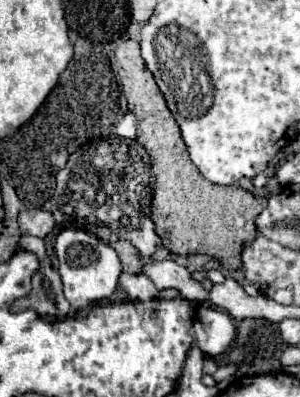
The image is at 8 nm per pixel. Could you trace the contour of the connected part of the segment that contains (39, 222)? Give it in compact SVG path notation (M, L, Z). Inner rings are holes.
M24 210L18 214L18 226L22 236L46 238L54 228L54 218L44 210Z

